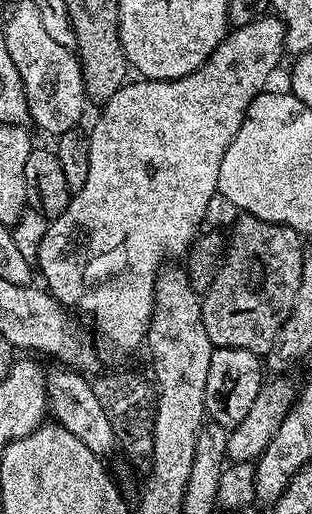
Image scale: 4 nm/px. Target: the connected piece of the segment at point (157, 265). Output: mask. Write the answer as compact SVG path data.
M260 16L254 18L249 24L234 27L223 39L220 46L207 57L205 64L197 68L189 76L184 78L174 78L172 82L157 82L154 80L134 80L128 81L118 90L108 102L102 103L99 119L95 122L95 127L89 130L91 143L89 144L89 180L80 190L74 191L71 195L71 202L67 205L67 211L60 218L50 219L45 240L41 240L41 248L37 259L37 270L43 273L46 289L58 300L62 306L81 310L89 317L95 318L104 336L111 338L111 342L119 350L135 350L138 346L144 345L147 337L147 329L151 323L151 313L155 307L155 277L159 274L165 259L179 260L186 255L187 249L195 241L200 233L199 225L203 222L203 217L207 214L207 209L211 206L211 201L216 201L219 185L217 176L221 168L221 159L225 156L225 148L237 136L241 128L243 119L247 116L249 104L262 94L267 82L271 78L271 73L279 66L279 61L285 57L284 42L286 32L283 29L283 21L278 16Z

